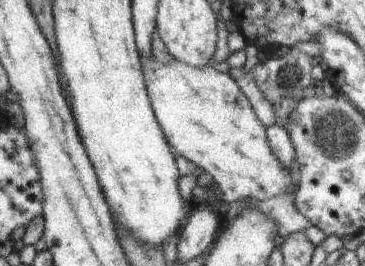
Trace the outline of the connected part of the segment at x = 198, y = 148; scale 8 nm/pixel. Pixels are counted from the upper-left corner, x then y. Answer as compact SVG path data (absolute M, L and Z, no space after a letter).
M147 58L146 60L141 61L141 66L143 67L143 78L145 81L145 86L147 92L149 93L150 103L156 116L157 122L160 124L162 131L164 132L164 137L166 141L169 143L170 147L172 147L174 153L177 155L182 155L182 157L186 157L188 161L192 161L196 166L201 167L204 171L210 173L212 175L212 179L214 179L216 185L221 189L222 198L226 205L232 203L233 201L238 200L247 200L249 197L252 199L270 199L271 197L276 197L276 195L286 195L286 193L292 193L295 195L297 192L297 176L289 172L289 169L282 165L282 162L274 155L273 149L270 147L269 139L266 135L266 127L254 112L252 111L252 106L246 95L242 90L237 86L236 81L230 76L230 74L226 70L218 70L212 65L202 66L202 67L192 67L188 64L179 62L178 60L172 62L168 62L165 64L164 62L158 61L156 58Z

